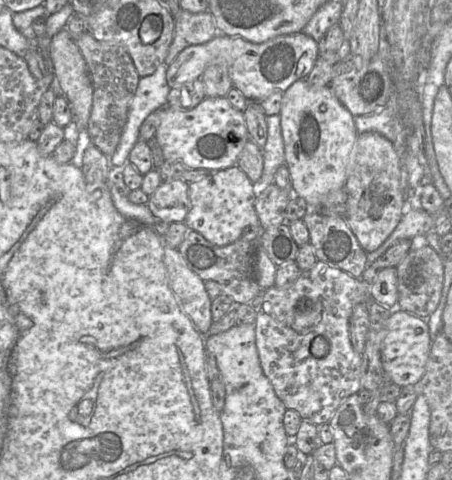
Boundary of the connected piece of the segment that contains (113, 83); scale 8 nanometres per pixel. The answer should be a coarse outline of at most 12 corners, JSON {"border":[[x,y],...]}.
{"border":[[74,41],[93,85],[88,134],[111,157],[141,77],[124,47]]}

